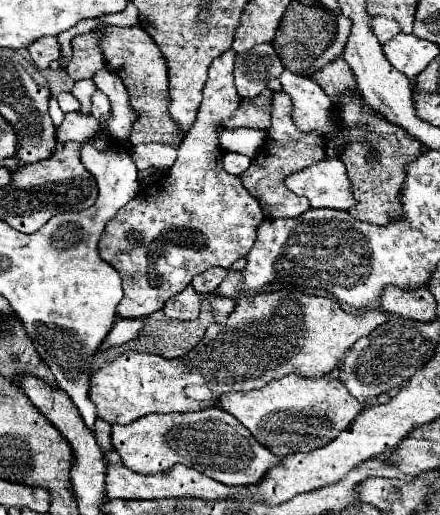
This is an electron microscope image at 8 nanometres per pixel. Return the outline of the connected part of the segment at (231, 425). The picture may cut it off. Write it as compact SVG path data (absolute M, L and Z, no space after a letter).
M205 408L185 414L141 416L127 426L115 424L111 438L121 462L135 472L157 474L175 464L185 464L225 486L259 484L267 472L281 462L281 458L261 446L239 420L231 418L231 414L219 408Z

